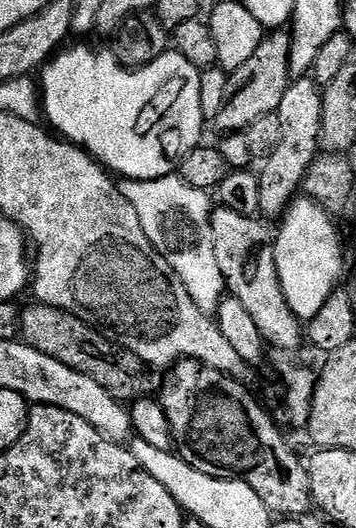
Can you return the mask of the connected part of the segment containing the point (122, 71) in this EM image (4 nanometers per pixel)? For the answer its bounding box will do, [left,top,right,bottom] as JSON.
[40,43,204,181]

